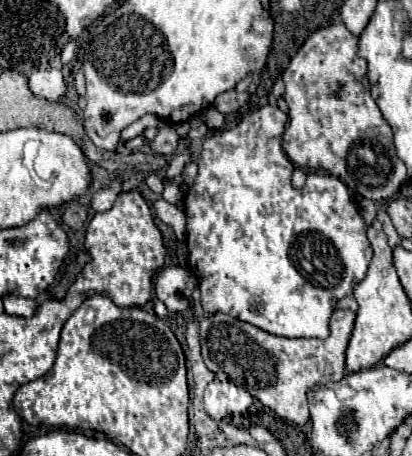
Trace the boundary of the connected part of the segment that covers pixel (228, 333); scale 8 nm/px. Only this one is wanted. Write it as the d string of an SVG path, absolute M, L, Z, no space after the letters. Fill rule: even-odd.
M335 309L335 311L333 311L333 315L331 315L331 321L329 321L329 329L331 329L331 335L329 335L329 337L327 337L327 339L287 339L287 337L275 337L275 335L271 335L271 333L265 333L265 331L261 331L261 329L259 329L259 327L253 327L253 325L249 325L249 323L243 323L243 321L239 321L239 319L235 319L235 317L231 317L231 315L227 315L227 313L213 313L213 315L205 315L205 317L201 317L201 321L199 321L199 337L201 337L201 353L203 353L203 361L205 361L205 365L207 365L207 369L209 369L209 371L213 371L213 373L217 373L217 371L219 371L219 369L221 369L221 371L225 371L225 373L227 373L227 377L229 377L229 381L231 381L231 383L235 383L235 385L243 385L243 387L245 387L245 389L247 389L247 391L249 391L249 393L251 393L251 395L253 395L253 397L257 397L257 399L259 399L259 401L261 401L261 403L263 403L263 405L265 405L265 407L269 407L269 409L271 409L271 411L275 411L275 413L277 413L277 415L279 415L279 417L281 417L281 419L287 419L287 421L291 421L291 423L295 423L295 425L303 425L303 423L307 423L307 421L309 421L309 409L307 409L307 395L305 395L305 393L307 393L307 391L309 391L309 389L311 389L311 387L313 387L313 385L317 385L317 383L321 383L321 381L323 381L323 383L329 383L329 381L341 381L341 377L343 377L343 375L345 375L345 349L347 349L347 343L349 343L349 337L351 337L351 331L353 331L353 321L355 321L355 313L353 313L353 311L349 311L349 309ZM263 355L265 355L265 357L269 357L269 361L271 361L271 365L273 365L273 371L271 371L271 373L269 373L269 377L267 377L267 379L265 379L265 373L261 373L261 371L257 371L257 369L255 369L255 359L259 359L259 357L263 357Z

